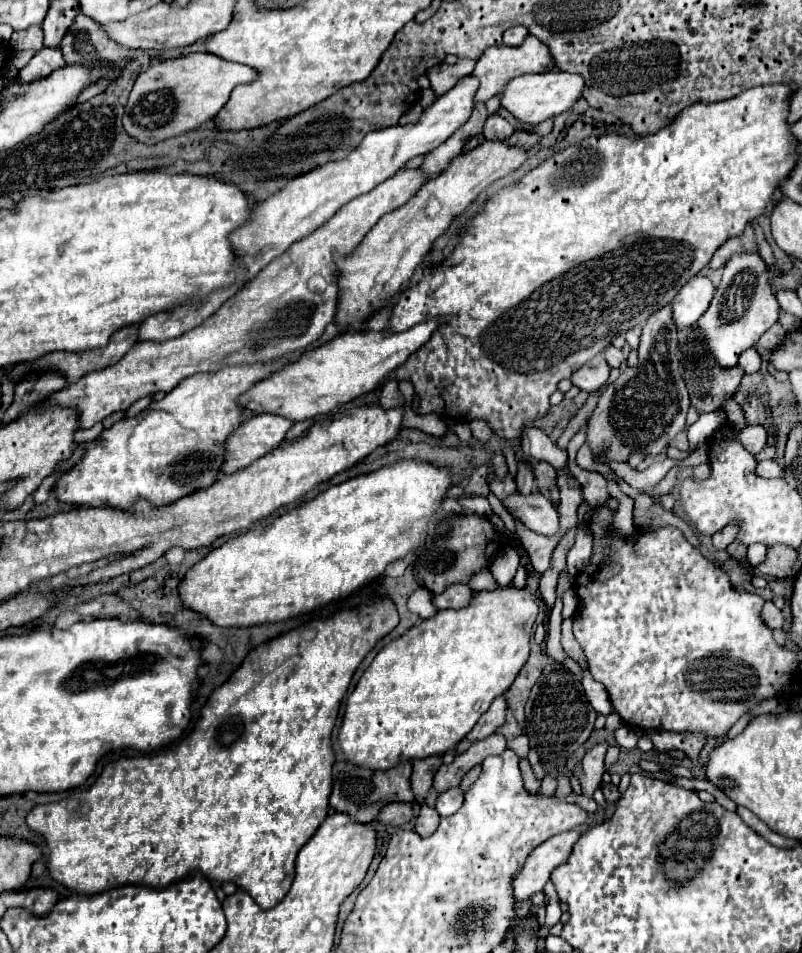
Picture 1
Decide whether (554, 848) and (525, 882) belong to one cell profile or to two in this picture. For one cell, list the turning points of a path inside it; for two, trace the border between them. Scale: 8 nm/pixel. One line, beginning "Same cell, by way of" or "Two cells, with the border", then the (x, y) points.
Same cell, by way of (542, 868)

